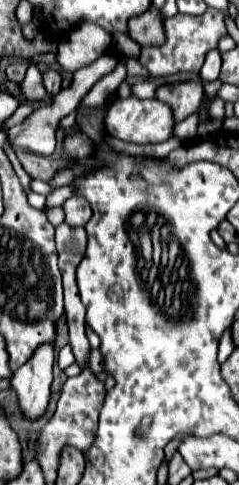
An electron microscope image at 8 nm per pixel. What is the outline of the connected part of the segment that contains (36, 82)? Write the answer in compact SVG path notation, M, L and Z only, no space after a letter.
M30 64L30 68L28 68L28 72L26 72L26 78L20 82L20 88L22 88L22 92L30 98L30 100L47 100L47 97L50 96L44 90L44 86L42 86L42 74L40 74L40 70L36 68L36 64Z

